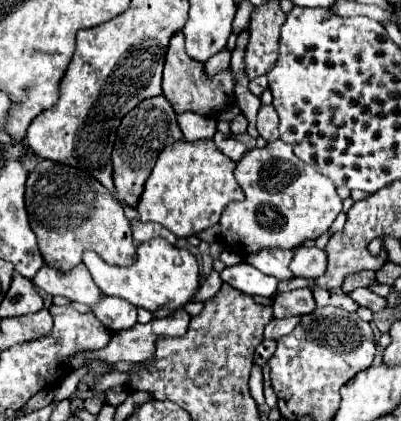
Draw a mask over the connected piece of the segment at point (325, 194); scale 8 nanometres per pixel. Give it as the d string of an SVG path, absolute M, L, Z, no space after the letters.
M272 140L264 148L248 150L246 156L236 164L236 180L244 190L246 198L242 202L228 204L220 216L220 236L228 250L248 256L260 252L262 248L298 248L304 240L316 240L322 236L338 212L342 210L342 198L336 194L336 186L330 178L318 174L306 162L302 162L290 148L290 144L282 140Z

